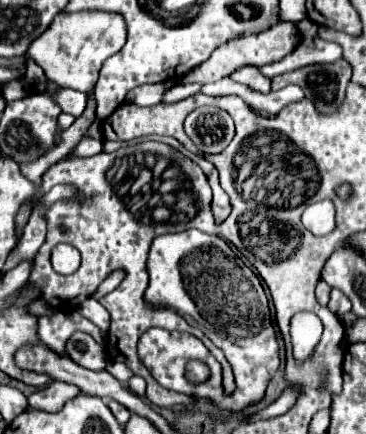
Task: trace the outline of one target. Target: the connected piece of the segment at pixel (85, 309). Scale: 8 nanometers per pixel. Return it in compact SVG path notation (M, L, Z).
M88 298L86 302L82 302L82 304L78 306L78 312L80 312L82 316L86 316L88 320L92 320L102 332L108 330L108 326L110 326L110 316L108 316L108 312L102 308L102 304L100 304L96 298Z

